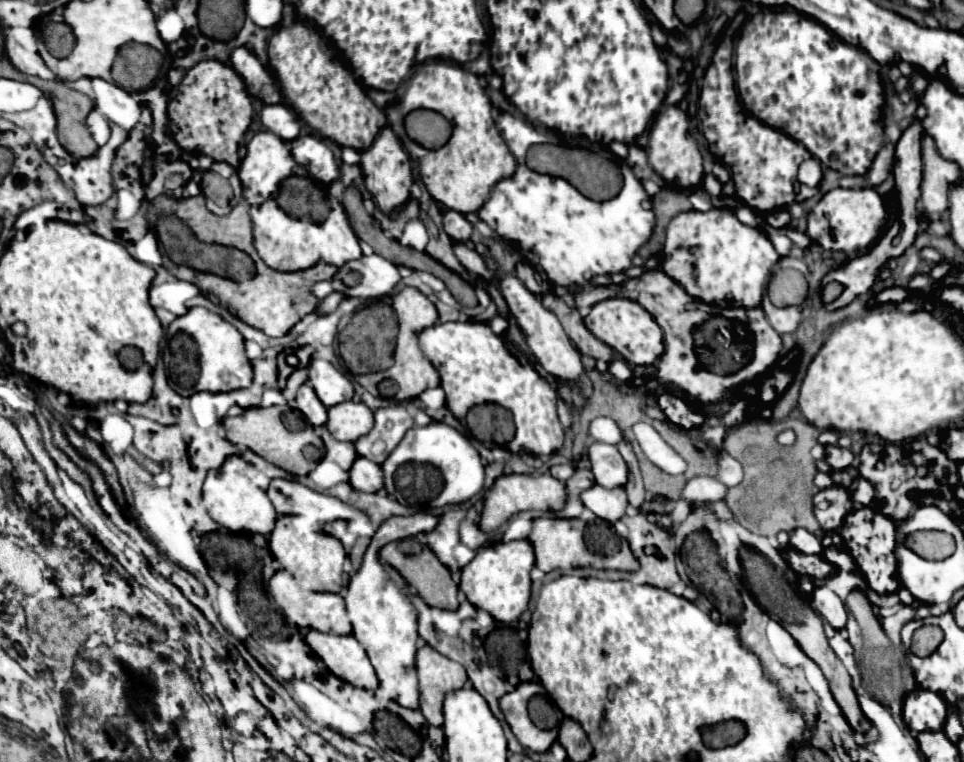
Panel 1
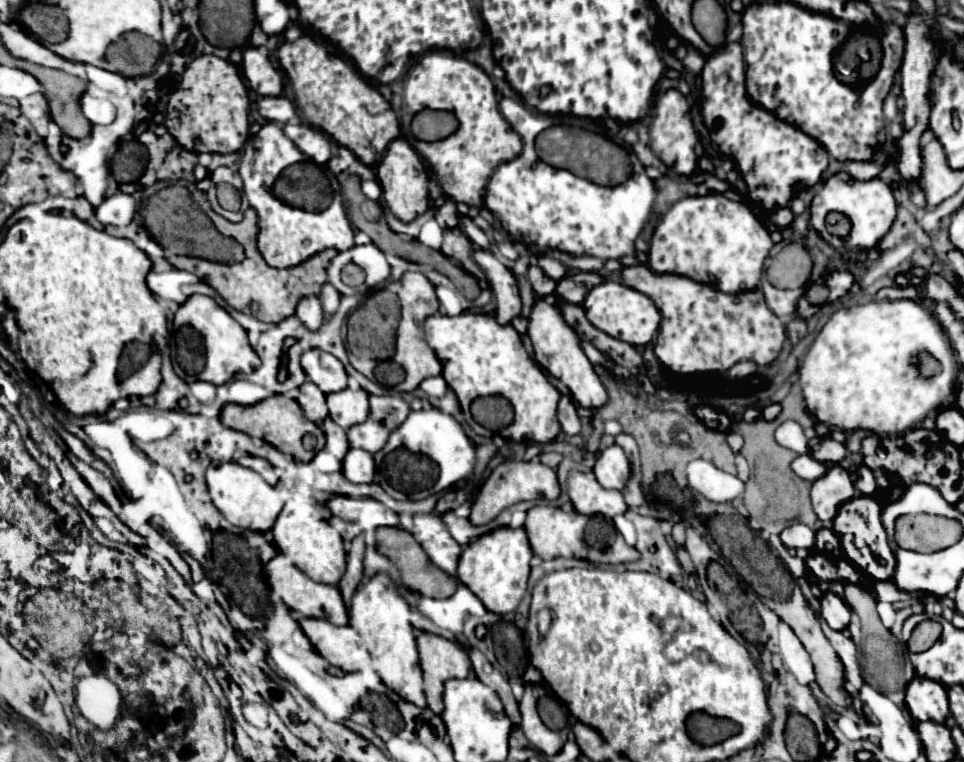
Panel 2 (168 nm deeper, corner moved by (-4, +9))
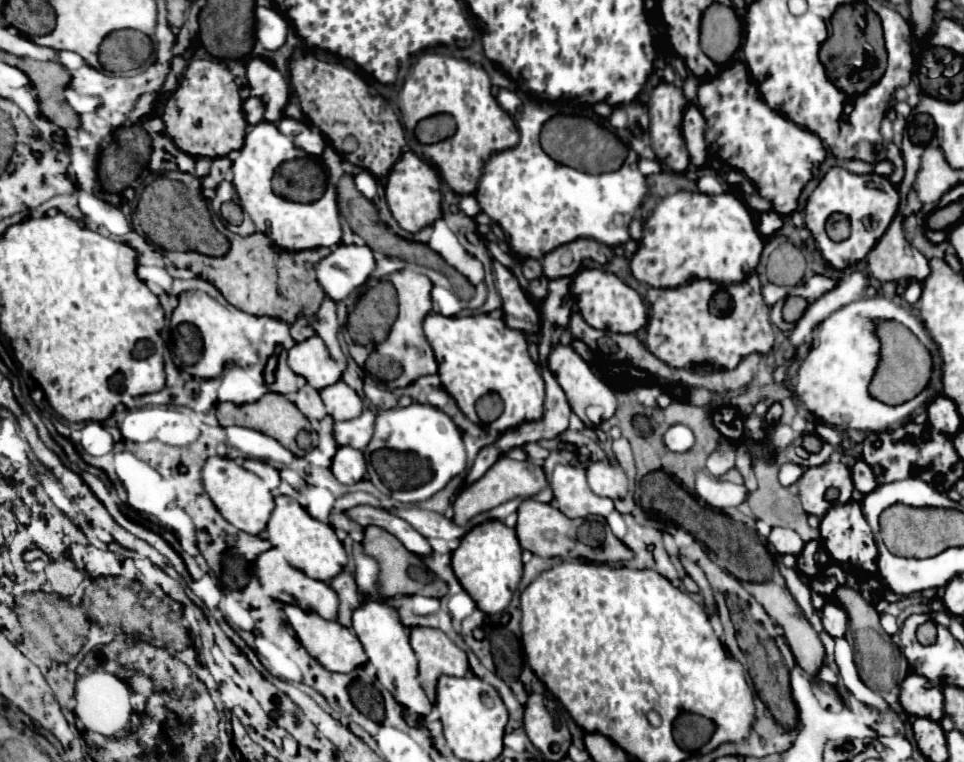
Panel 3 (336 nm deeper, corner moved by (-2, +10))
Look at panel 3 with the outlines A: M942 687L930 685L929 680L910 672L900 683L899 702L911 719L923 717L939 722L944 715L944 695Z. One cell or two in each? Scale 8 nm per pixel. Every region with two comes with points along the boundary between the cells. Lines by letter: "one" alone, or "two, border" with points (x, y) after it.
A: one

